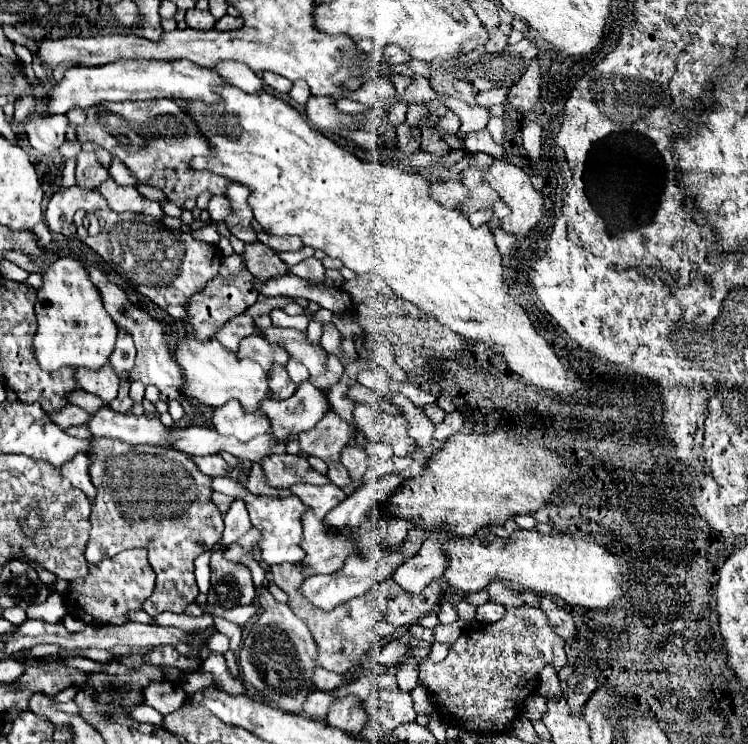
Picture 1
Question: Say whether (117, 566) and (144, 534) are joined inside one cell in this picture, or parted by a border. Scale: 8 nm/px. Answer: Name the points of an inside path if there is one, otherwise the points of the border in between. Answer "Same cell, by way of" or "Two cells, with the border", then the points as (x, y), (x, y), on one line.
Two cells, with the border (89, 565), (100, 564), (101, 560), (112, 558), (123, 550), (146, 548), (148, 550), (149, 562), (155, 574), (157, 574), (156, 582)

